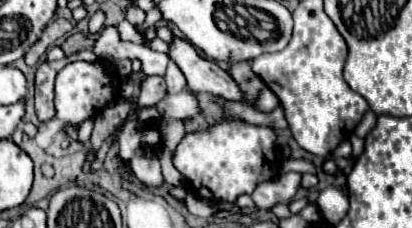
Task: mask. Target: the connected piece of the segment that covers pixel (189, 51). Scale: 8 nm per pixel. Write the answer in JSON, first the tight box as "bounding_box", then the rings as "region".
{"bounding_box":[169,34,245,102],"region":[[[173,34],[169,42],[169,56],[185,74],[187,88],[191,92],[209,92],[231,102],[245,102],[243,90],[229,76],[229,72],[219,64],[199,56],[197,48],[189,40]]]}

